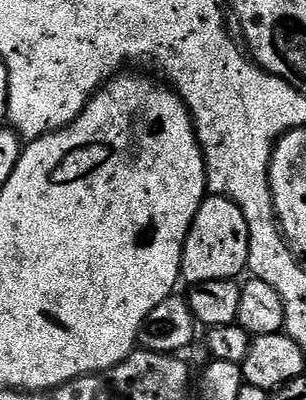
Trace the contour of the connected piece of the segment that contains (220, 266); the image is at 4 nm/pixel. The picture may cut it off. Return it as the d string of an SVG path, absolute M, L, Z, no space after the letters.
M208 196L201 203L183 244L182 280L191 285L200 285L206 281L230 281L247 269L248 259L249 223L245 223L241 207L237 207L237 203L228 197Z

